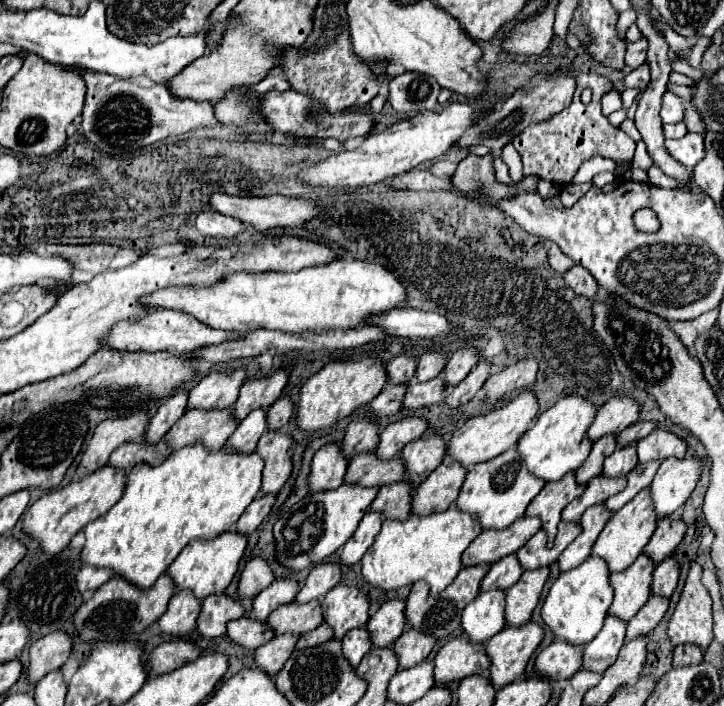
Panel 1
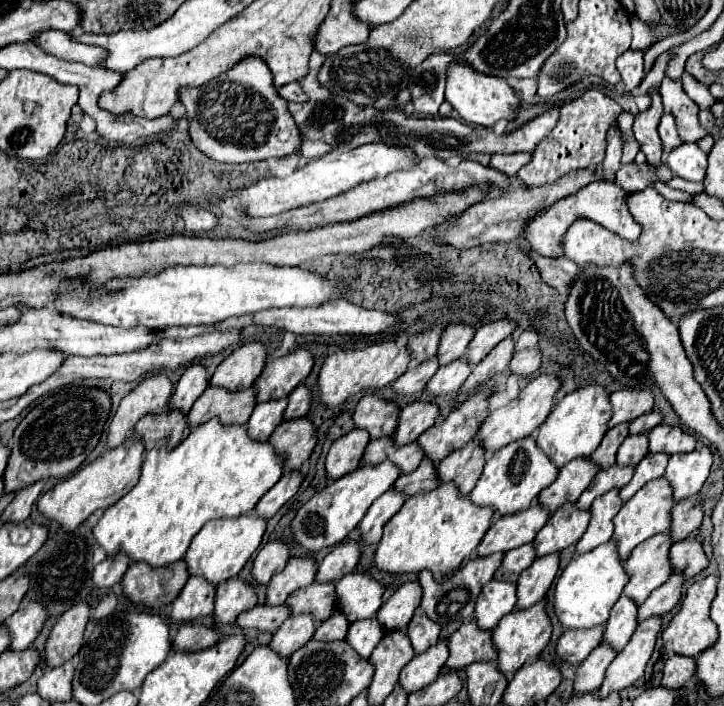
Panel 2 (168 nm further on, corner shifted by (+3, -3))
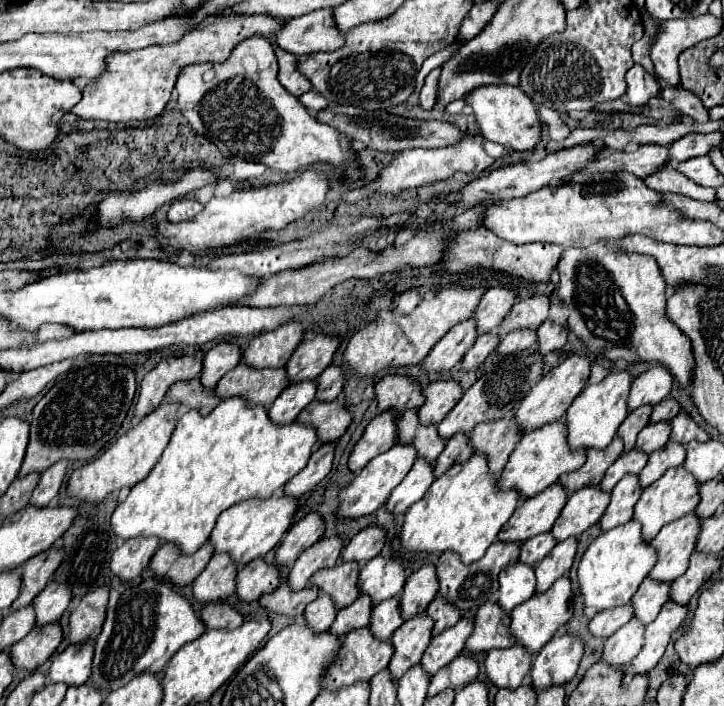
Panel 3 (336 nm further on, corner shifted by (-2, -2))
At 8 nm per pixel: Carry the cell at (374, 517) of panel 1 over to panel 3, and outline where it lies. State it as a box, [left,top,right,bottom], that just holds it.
[386,456,436,514]

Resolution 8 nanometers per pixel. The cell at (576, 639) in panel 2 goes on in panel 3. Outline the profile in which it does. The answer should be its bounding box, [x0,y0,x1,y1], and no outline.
[590,602,634,638]

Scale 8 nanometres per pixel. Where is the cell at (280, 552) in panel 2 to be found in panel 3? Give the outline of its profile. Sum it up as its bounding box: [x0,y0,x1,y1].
[276,512,324,566]

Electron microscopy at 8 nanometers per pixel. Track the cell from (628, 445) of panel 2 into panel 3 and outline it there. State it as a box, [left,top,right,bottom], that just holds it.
[636,422,670,454]

